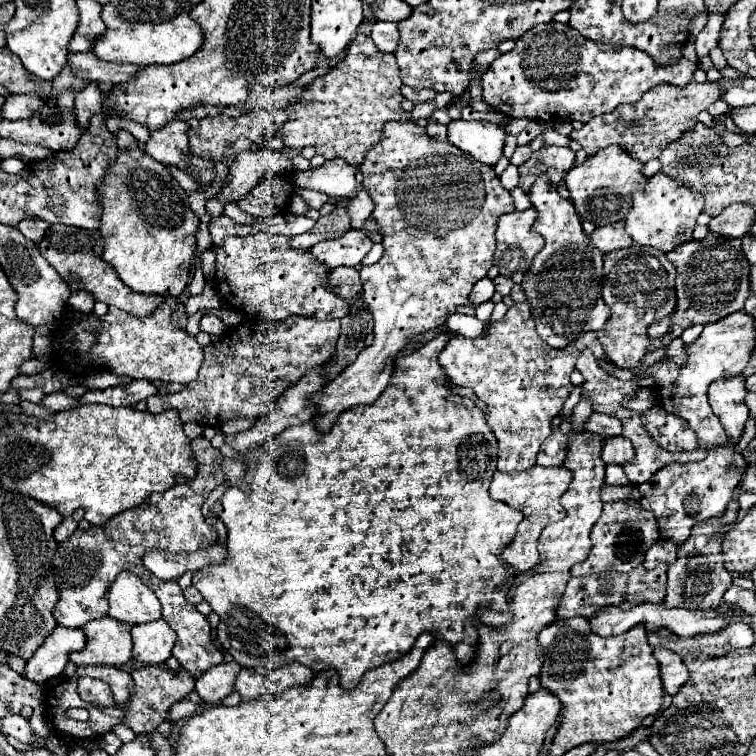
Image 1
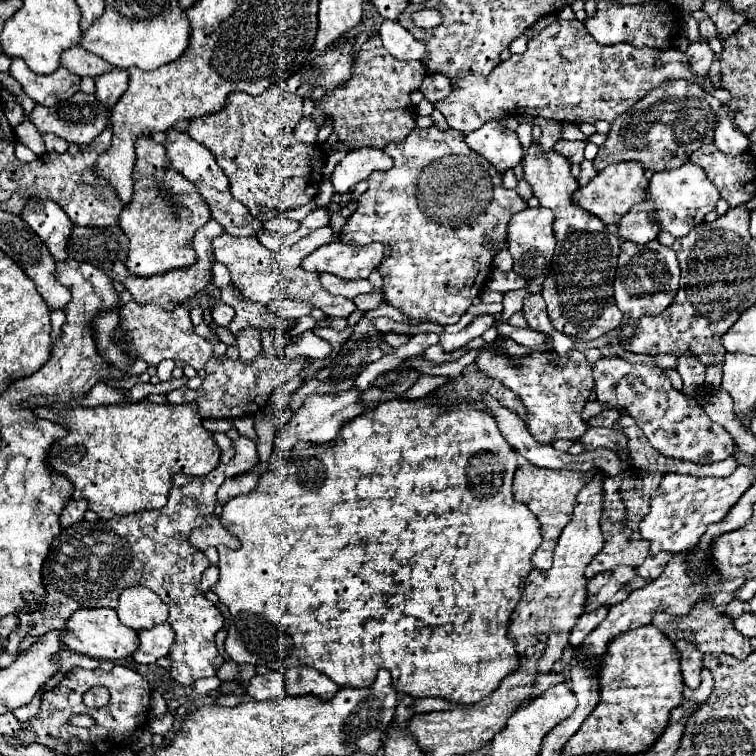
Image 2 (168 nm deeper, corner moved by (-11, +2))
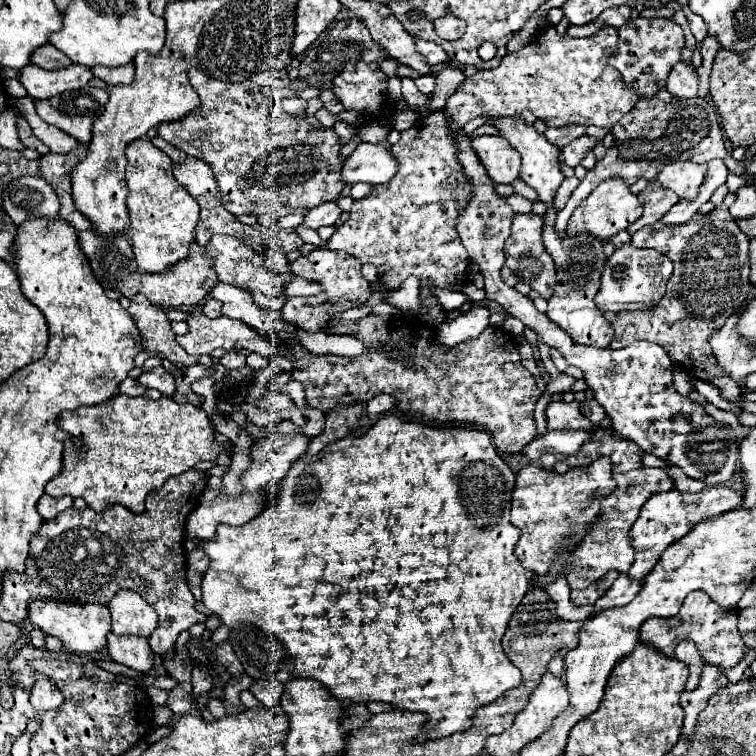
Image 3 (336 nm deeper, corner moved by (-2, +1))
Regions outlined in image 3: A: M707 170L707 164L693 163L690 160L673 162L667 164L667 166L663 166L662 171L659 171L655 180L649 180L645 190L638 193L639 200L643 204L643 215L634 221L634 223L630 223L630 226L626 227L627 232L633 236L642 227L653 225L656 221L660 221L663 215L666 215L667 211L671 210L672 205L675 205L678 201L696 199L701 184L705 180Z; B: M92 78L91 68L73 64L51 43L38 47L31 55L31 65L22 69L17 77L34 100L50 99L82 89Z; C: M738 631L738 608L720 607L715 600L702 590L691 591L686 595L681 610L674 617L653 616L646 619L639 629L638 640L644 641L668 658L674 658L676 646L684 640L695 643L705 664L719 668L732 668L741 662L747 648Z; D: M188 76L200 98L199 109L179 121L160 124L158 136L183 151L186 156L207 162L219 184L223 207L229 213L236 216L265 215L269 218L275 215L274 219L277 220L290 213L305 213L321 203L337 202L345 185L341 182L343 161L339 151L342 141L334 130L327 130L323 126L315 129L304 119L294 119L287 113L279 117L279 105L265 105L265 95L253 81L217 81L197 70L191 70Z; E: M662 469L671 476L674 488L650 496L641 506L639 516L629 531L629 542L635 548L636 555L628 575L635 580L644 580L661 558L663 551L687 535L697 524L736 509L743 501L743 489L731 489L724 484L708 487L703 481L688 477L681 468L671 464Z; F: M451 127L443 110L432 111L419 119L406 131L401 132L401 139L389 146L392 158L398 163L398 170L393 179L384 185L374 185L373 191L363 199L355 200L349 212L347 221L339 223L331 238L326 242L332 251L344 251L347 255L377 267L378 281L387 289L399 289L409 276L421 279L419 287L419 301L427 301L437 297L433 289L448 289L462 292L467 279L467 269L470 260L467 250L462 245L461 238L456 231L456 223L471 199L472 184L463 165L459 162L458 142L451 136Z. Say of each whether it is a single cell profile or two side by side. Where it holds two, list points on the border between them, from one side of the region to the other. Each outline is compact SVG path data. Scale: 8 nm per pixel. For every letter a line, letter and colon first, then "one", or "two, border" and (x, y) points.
A: two, border (655, 180), (668, 188), (680, 199)
B: two, border (31, 64), (34, 63), (48, 69), (58, 69), (74, 64)
C: one
D: one
E: two, border (707, 486), (695, 492), (681, 491), (678, 488), (673, 488)
F: one

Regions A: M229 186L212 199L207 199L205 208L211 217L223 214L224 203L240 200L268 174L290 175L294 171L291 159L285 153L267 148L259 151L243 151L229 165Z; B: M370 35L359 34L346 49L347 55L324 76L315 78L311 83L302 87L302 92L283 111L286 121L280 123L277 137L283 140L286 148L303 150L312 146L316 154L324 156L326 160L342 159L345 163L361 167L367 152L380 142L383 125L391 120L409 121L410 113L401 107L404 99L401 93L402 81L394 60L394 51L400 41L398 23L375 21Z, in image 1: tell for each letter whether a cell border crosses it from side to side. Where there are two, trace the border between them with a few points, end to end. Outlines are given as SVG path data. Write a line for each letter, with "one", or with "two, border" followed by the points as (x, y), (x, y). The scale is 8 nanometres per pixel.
A: one
B: two, border (370, 35), (370, 39), (378, 49), (383, 52), (393, 53)

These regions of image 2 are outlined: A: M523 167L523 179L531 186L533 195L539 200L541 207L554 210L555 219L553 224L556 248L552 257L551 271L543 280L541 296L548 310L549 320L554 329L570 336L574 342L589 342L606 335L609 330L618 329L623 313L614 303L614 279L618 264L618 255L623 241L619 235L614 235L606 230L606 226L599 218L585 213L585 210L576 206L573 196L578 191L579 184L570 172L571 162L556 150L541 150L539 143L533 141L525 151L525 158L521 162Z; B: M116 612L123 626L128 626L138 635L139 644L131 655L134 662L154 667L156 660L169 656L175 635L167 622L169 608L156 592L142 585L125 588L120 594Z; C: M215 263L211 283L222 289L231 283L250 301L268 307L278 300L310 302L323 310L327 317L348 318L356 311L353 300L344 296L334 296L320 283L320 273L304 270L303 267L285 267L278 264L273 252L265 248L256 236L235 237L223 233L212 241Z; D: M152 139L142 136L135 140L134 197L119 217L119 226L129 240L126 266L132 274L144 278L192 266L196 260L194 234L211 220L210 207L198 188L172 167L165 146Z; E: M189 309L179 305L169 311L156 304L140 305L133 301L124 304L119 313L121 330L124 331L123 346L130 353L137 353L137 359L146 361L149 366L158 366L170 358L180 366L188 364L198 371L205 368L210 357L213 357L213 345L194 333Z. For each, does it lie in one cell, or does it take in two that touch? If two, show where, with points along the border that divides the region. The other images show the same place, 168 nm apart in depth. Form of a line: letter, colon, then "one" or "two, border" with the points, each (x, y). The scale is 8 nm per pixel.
A: one
B: two, border (166, 622), (164, 621), (136, 632)
C: two, border (215, 261), (219, 261), (225, 266), (231, 282)
D: one
E: one

